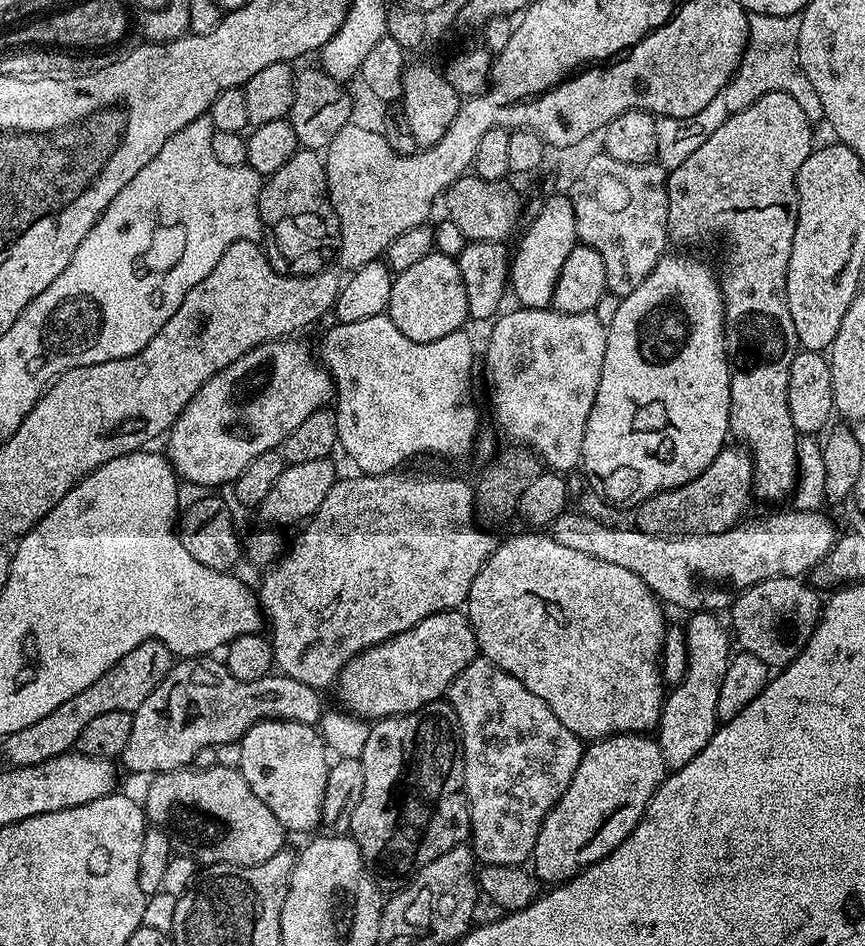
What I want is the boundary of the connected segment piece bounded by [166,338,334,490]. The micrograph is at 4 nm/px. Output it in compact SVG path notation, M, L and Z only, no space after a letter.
M300 338L271 340L265 344L254 346L254 350L242 354L242 358L238 358L238 362L230 362L230 366L226 366L226 370L214 374L214 378L210 378L196 391L192 401L184 407L180 417L175 420L166 433L166 441L168 440L166 455L168 461L172 463L172 469L174 469L181 481L187 482L189 480L192 484L201 484L204 490L215 489L212 488L215 484L231 485L242 474L242 470L246 470L246 466L250 466L250 462L254 462L254 458L258 458L258 454L279 449L283 445L284 439L294 430L298 430L298 426L302 426L302 422L306 422L306 418L310 418L310 414L321 411L325 406L333 403L334 385L331 374L328 373L327 368L318 366L318 360L313 349L311 352L302 341L296 339Z

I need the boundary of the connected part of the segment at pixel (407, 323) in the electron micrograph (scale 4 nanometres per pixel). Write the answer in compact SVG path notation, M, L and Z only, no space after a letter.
M434 250L410 266L410 270L399 272L392 282L386 315L414 342L438 342L438 338L446 338L446 334L461 331L470 317L462 270L458 270L455 259Z

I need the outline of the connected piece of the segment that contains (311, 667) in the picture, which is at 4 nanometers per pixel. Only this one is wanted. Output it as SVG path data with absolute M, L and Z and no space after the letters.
M404 471L387 472L381 476L355 474L356 476L348 476L345 480L344 477L337 479L336 484L330 486L330 494L326 494L322 506L303 525L304 533L293 542L292 548L290 544L283 557L277 560L274 566L263 573L265 576L260 588L258 587L258 599L266 617L267 627L272 627L272 632L270 631L272 658L275 667L283 675L298 682L306 682L306 686L311 688L324 690L327 684L328 687L335 685L336 679L340 677L340 671L365 648L410 630L427 616L459 609L467 601L470 586L474 578L478 578L478 570L488 561L498 543L497 537L492 537L488 533L491 531L478 526L474 519L473 485L467 484L464 480L455 480L452 476L419 476L416 472Z

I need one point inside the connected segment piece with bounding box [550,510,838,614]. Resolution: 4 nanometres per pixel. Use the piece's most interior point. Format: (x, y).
(700, 573)

